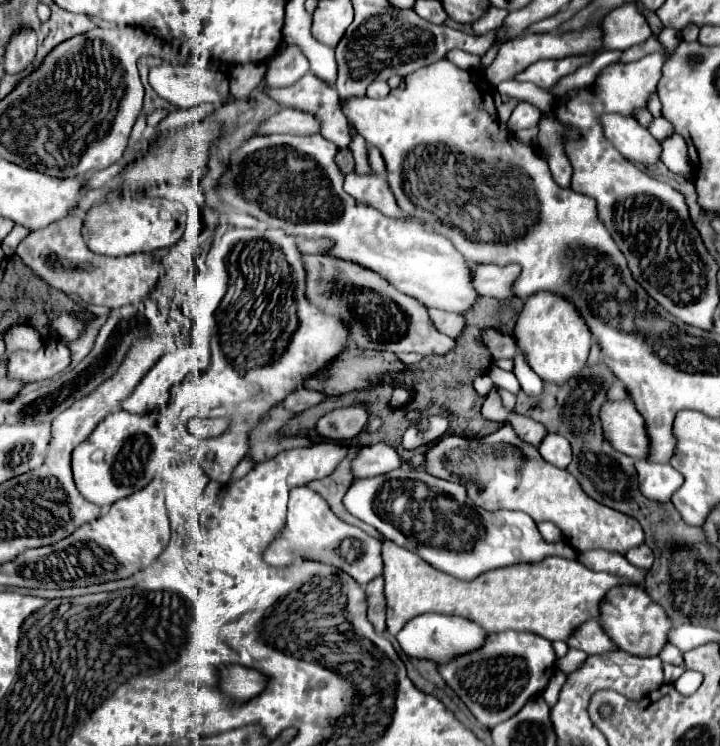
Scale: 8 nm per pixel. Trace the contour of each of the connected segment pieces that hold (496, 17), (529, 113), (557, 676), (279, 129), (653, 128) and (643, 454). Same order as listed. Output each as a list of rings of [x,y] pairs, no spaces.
[[[489,8],[489,12],[487,12],[483,18],[479,18],[477,22],[473,22],[475,34],[485,34],[485,32],[491,32],[491,30],[499,28],[507,14],[509,14],[509,12],[505,12],[505,10],[501,10],[501,8]]]
[[[519,102],[511,114],[511,118],[507,120],[507,128],[511,132],[517,132],[517,130],[523,130],[523,128],[533,128],[537,126],[541,118],[541,112],[529,104],[529,102]]]
[[[557,670],[557,672],[551,676],[551,680],[549,680],[549,684],[547,684],[545,692],[543,692],[543,698],[545,698],[551,706],[559,700],[559,692],[561,692],[565,680],[567,680],[567,676],[565,676],[561,670]]]
[[[287,108],[259,126],[259,134],[317,134],[321,120],[309,112]]]
[[[655,118],[655,120],[651,122],[651,126],[649,126],[649,132],[651,132],[659,142],[663,142],[665,138],[669,138],[669,136],[675,134],[673,124],[667,122],[665,118]]]
[[[607,400],[601,408],[601,422],[605,436],[619,452],[637,460],[647,458],[651,454],[651,442],[647,436],[645,420],[631,400]]]

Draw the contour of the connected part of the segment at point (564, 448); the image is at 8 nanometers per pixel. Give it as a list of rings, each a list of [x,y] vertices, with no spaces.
[[[549,434],[549,436],[541,442],[539,450],[541,450],[541,456],[543,456],[547,462],[555,464],[557,468],[567,468],[569,462],[571,462],[571,444],[569,444],[569,440],[567,440],[565,436],[561,436],[561,434]]]

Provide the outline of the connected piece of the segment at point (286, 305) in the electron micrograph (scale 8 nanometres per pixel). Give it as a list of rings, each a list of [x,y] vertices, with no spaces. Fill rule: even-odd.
[[[233,228],[215,240],[209,252],[213,268],[223,272],[223,294],[215,308],[215,332],[211,336],[213,364],[209,372],[195,376],[193,380],[179,382],[171,386],[171,400],[159,410],[143,414],[129,414],[127,410],[117,410],[97,424],[97,428],[83,440],[71,454],[71,470],[77,490],[89,502],[107,510],[113,502],[141,490],[151,482],[151,478],[161,472],[167,464],[199,458],[201,466],[211,480],[227,484],[233,468],[249,452],[249,430],[259,422],[259,418],[273,406],[279,406],[287,394],[297,390],[313,374],[329,366],[343,350],[351,346],[349,330],[325,310],[313,306],[305,296],[307,272],[303,264],[303,254],[297,248],[297,238],[287,236],[281,230],[261,230],[261,228]],[[207,410],[215,416],[229,420],[229,428],[215,438],[199,440],[187,430],[187,420]]]

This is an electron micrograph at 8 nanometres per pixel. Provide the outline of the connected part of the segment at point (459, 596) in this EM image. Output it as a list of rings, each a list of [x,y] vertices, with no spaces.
[[[383,542],[383,562],[385,562],[385,598],[387,598],[387,632],[395,636],[411,618],[425,612],[455,614],[461,618],[471,618],[487,632],[501,630],[523,630],[541,634],[547,640],[563,640],[587,620],[599,616],[599,604],[605,594],[617,586],[635,586],[627,578],[619,578],[607,572],[595,572],[583,566],[579,560],[569,558],[545,558],[539,564],[517,564],[507,568],[497,568],[477,576],[471,582],[459,580],[445,574],[415,552],[405,550],[393,542]]]

